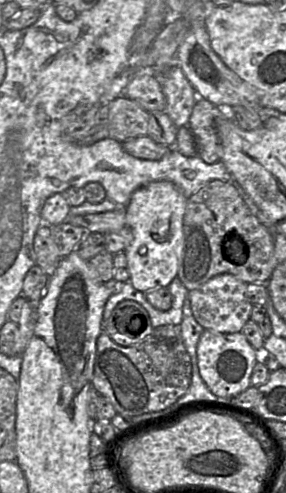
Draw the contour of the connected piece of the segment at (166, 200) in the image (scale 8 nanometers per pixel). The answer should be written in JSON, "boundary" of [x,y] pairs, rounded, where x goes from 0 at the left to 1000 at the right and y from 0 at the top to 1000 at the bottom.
{"boundary":[[[591,367],[528,369],[483,381],[458,396],[434,428],[441,456],[465,473],[465,489],[434,515],[448,533],[451,572],[476,588],[514,594],[528,588],[584,584],[619,562],[654,406]]]}

